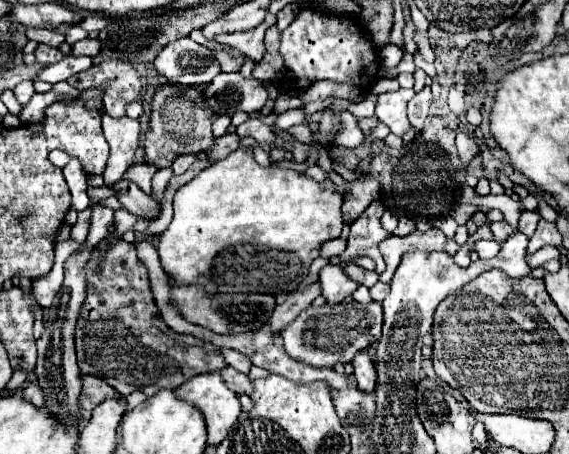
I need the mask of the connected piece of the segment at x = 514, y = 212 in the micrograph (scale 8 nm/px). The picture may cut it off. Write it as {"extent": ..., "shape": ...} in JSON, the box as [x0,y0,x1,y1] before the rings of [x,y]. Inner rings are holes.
{"extent":[481,193,521,229],"shape":[[[505,193],[503,195],[487,195],[487,197],[481,197],[481,199],[483,199],[481,205],[487,205],[487,211],[499,209],[505,215],[505,221],[517,229],[517,221],[519,221],[519,215],[521,215],[521,205],[517,201],[513,201]]]}

